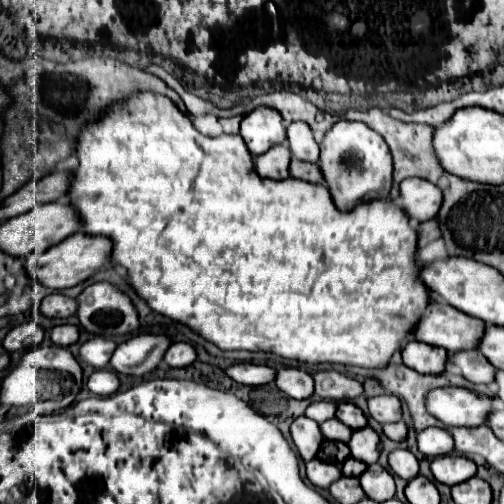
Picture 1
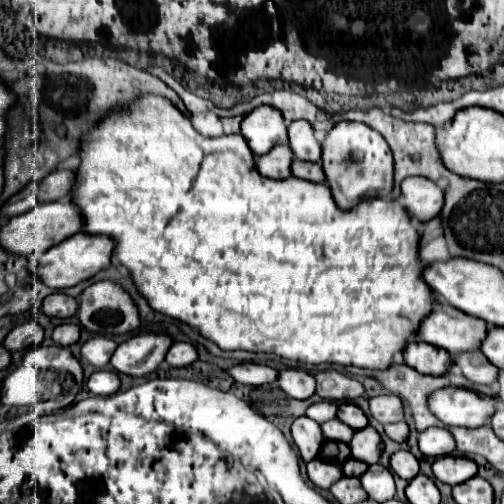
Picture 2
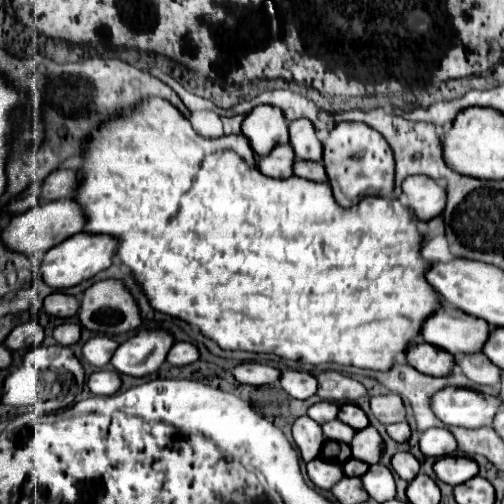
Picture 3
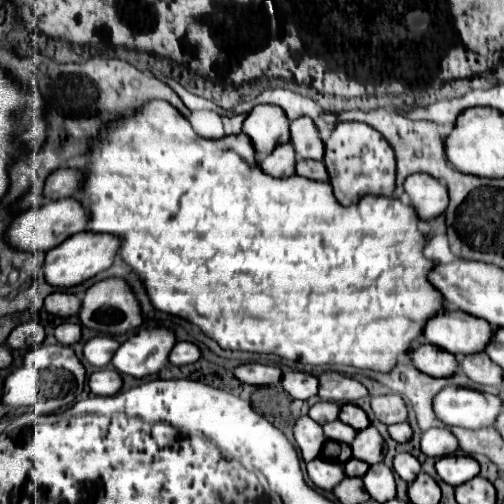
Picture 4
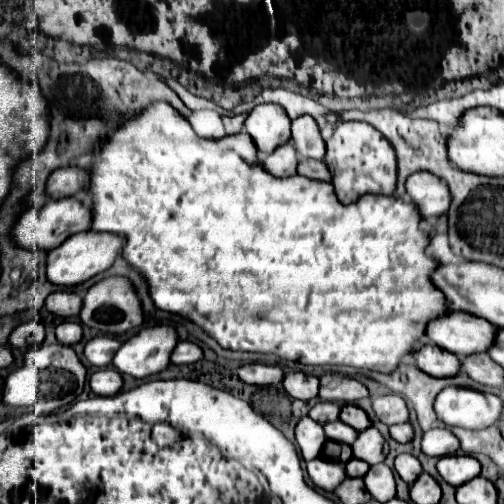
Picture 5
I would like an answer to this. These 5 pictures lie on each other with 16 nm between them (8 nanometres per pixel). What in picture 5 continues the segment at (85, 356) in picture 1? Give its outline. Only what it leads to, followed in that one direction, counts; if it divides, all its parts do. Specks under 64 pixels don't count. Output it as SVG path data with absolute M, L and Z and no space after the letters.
M96 336L84 346L84 356L90 364L104 368L112 362L112 356L120 348L120 342L110 338L110 336Z

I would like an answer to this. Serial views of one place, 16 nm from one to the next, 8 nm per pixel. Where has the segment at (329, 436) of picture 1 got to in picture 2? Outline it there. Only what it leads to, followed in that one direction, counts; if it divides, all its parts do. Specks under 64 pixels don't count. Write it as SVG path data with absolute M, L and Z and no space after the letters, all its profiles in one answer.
M338 418L324 422L320 428L322 428L322 434L324 434L328 440L346 442L346 444L348 444L348 440L350 440L350 438L352 438L352 434L354 434L354 430L352 430L352 428L348 428L346 424L342 424Z

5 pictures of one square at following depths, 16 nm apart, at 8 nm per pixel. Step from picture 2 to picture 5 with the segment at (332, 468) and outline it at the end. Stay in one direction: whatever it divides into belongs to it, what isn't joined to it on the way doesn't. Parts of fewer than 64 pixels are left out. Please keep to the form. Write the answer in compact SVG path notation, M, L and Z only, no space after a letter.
M314 458L308 462L308 476L318 488L334 490L336 484L340 484L340 480L346 478L346 472L344 464L332 464L330 460Z

